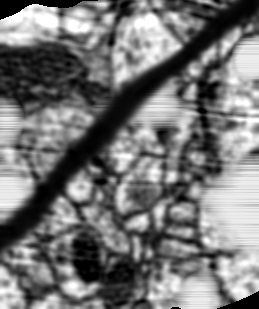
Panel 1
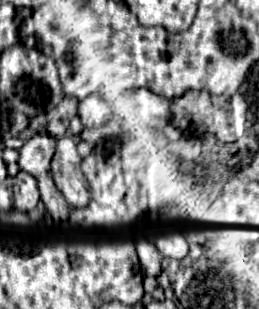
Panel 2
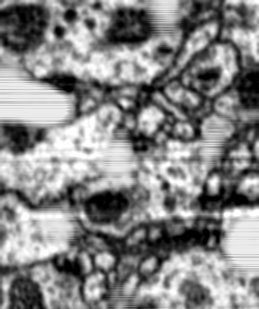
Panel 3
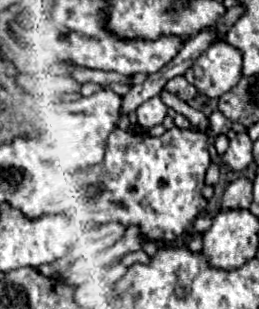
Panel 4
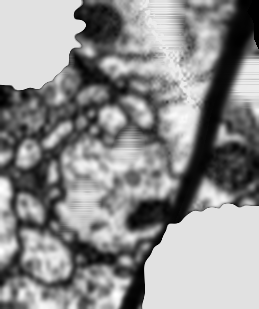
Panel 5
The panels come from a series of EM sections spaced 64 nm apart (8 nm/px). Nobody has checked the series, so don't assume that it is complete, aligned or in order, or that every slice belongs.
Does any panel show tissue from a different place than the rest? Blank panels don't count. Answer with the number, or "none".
none

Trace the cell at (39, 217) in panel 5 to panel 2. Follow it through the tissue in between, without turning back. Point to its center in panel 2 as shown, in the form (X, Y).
(3, 200)

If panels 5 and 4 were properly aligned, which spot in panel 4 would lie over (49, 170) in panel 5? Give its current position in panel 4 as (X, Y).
(217, 163)

